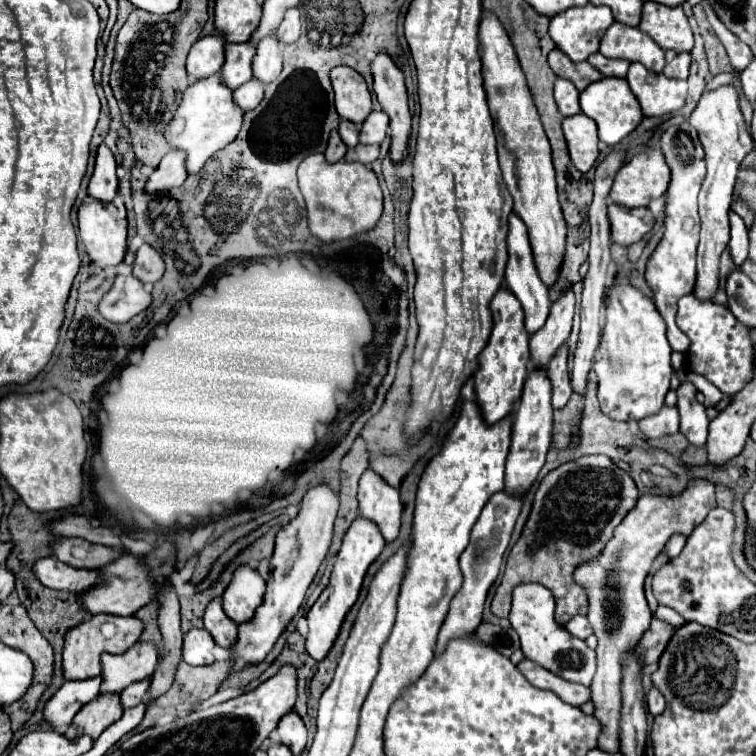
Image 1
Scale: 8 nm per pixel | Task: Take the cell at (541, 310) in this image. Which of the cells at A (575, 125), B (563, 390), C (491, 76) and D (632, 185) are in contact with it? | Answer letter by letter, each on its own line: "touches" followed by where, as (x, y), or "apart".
A: apart
B: apart
C: touches (530, 249)
D: apart

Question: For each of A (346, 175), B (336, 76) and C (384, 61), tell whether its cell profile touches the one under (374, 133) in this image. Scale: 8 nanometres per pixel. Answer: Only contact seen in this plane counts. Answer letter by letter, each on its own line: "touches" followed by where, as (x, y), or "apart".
A: apart
B: touches (366, 118)
C: touches (388, 118)

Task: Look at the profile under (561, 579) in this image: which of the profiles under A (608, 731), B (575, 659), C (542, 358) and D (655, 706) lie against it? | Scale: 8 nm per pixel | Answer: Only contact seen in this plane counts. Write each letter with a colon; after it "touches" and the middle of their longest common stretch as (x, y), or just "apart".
A: touches (599, 556)
B: touches (546, 588)
C: apart
D: apart

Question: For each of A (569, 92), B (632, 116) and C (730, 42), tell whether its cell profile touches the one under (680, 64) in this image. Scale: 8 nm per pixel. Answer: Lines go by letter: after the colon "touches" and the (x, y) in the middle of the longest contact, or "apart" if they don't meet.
A: apart
B: apart
C: apart

